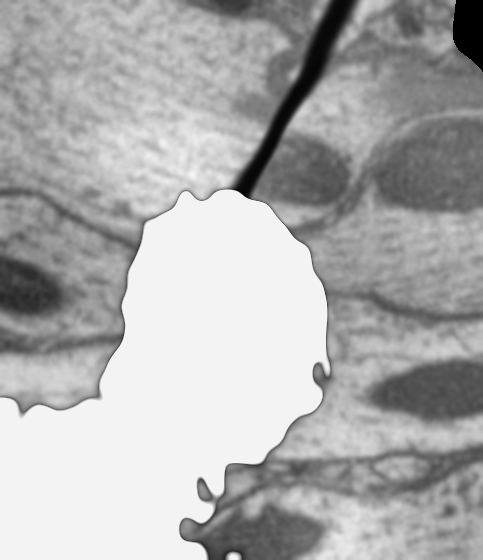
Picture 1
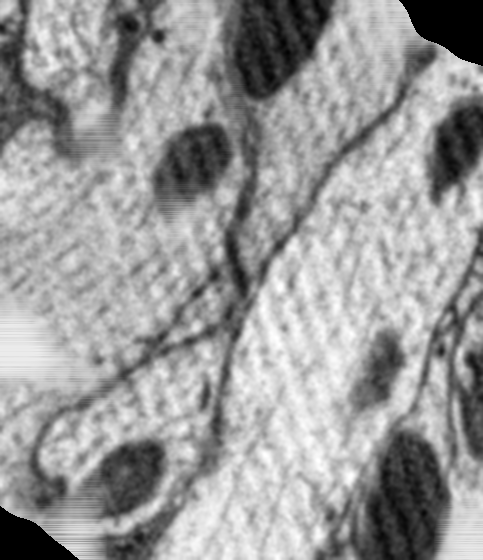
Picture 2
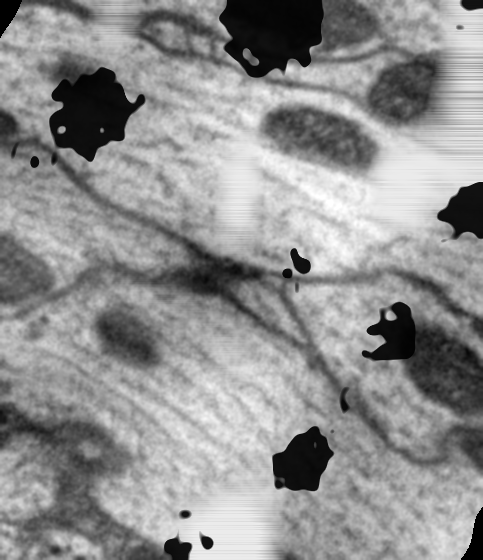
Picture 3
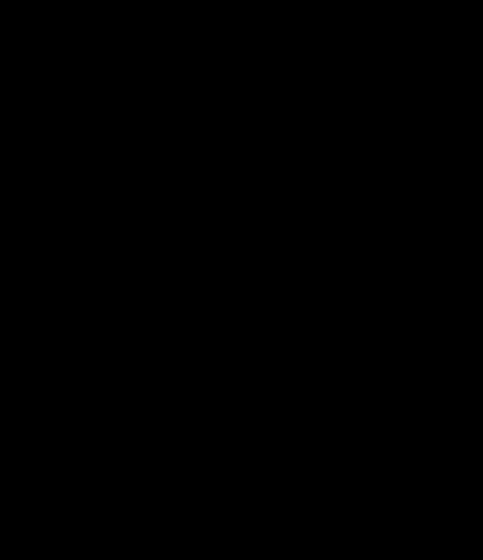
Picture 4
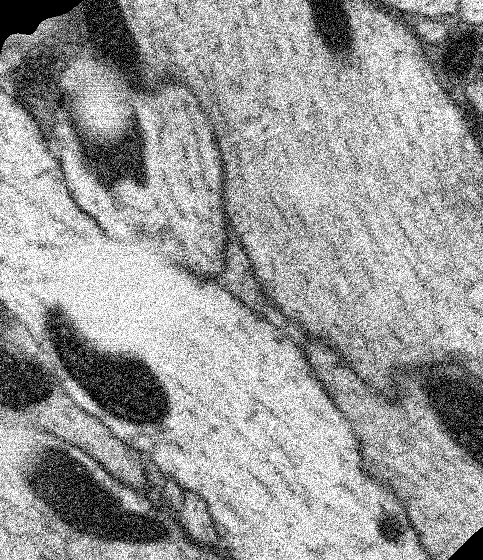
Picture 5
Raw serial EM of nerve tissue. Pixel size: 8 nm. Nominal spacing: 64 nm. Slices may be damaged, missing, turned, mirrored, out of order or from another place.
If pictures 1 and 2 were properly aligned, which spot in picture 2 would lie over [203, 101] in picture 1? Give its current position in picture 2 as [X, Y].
[45, 237]

